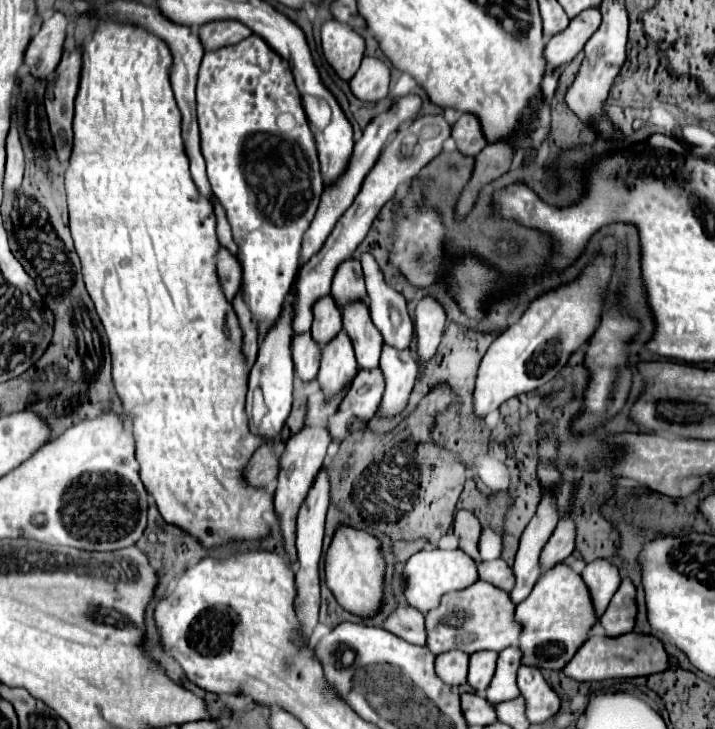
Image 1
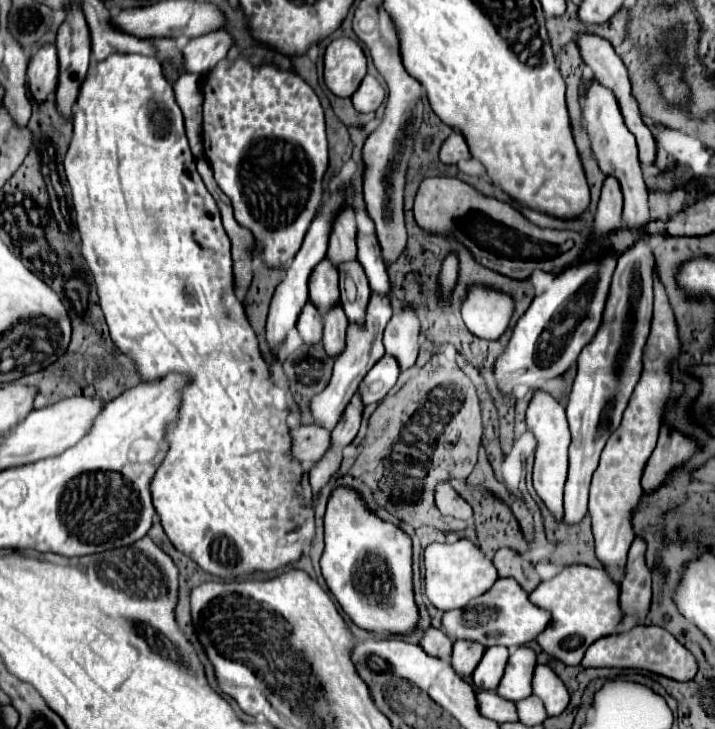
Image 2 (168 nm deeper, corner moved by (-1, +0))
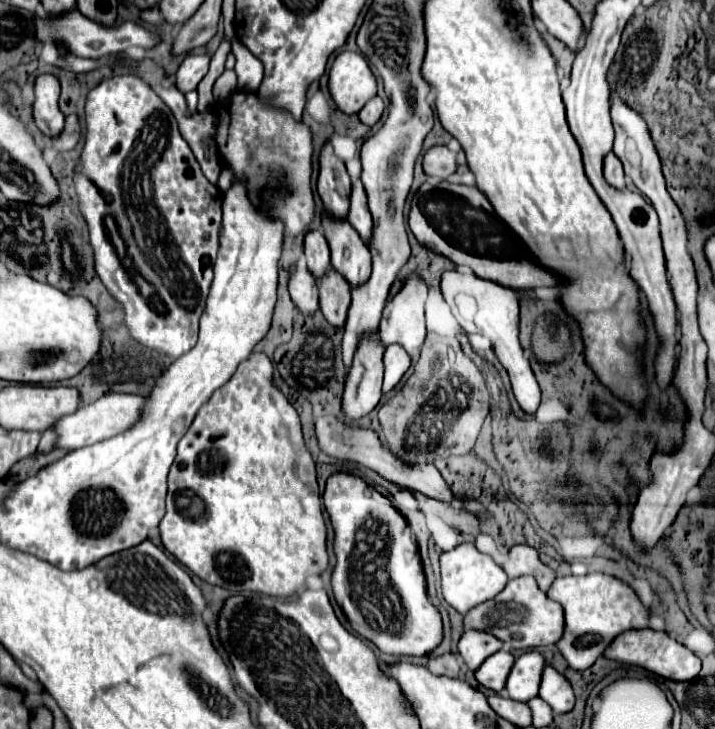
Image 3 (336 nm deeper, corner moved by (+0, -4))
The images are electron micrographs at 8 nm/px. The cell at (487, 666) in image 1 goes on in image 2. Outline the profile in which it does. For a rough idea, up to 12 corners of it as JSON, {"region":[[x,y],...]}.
{"region":[[508,648],[484,652],[472,680],[494,692],[508,660]]}

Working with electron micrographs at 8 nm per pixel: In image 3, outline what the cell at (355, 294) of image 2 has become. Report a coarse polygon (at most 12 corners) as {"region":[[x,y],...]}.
{"region":[[323,214],[331,266],[365,282],[371,254],[349,220]]}

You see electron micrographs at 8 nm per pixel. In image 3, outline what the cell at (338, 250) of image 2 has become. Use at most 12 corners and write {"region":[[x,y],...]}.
{"region":[[325,142],[317,192],[325,210],[347,218],[351,180]]}

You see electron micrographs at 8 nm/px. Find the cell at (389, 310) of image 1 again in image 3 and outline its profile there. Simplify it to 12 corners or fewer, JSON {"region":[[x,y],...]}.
{"region":[[361,180],[353,182],[347,220],[365,244],[371,238],[371,214]]}

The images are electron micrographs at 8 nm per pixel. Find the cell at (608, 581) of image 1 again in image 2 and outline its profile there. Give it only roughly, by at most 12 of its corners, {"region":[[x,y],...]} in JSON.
{"region":[[658,278],[644,370],[590,486],[596,556],[618,584],[630,514],[678,354]]}

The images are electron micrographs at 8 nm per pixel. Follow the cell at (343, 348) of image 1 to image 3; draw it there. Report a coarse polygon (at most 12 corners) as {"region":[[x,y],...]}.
{"region":[[329,268],[319,280],[325,318],[343,328],[351,286]]}

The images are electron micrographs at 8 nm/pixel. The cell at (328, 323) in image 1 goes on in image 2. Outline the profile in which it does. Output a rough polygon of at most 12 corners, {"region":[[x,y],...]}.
{"region":[[326,258],[310,274],[308,296],[322,314],[340,302],[338,270]]}

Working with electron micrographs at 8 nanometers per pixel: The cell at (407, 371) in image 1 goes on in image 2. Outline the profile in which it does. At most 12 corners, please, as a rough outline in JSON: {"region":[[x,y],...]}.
{"region":[[412,308],[396,312],[384,330],[386,354],[400,372],[416,362],[420,322]]}

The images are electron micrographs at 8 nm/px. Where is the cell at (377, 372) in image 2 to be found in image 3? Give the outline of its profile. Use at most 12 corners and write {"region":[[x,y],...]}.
{"region":[[399,344],[385,350],[383,392],[389,392],[411,366]]}

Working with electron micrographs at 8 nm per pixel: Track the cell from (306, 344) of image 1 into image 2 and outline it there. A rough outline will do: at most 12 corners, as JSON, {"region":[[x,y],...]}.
{"region":[[310,302],[298,318],[302,342],[316,346],[322,342],[322,318]]}

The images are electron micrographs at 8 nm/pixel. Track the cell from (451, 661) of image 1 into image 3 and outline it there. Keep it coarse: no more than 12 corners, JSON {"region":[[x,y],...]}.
{"region":[[465,630],[459,654],[477,670],[503,648],[501,640],[481,630]]}

